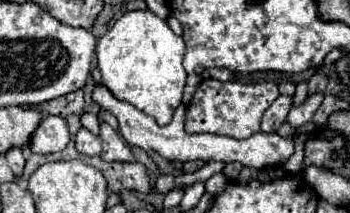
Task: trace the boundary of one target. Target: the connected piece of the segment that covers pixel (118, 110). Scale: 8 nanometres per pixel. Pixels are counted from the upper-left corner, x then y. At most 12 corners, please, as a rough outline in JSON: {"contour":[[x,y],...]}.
{"contour":[[103,83],[93,101],[117,117],[123,139],[169,161],[285,165],[293,139],[231,139],[183,131],[183,105],[159,127]]}

